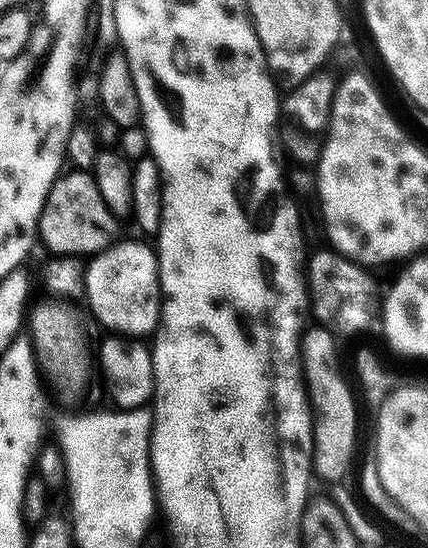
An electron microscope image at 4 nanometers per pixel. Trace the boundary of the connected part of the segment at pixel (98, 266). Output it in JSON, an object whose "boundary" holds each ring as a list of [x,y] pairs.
{"boundary":[[[118,241],[88,260],[85,269],[85,299],[93,310],[92,318],[106,332],[126,337],[152,336],[161,321],[162,298],[157,253],[152,246]]]}

